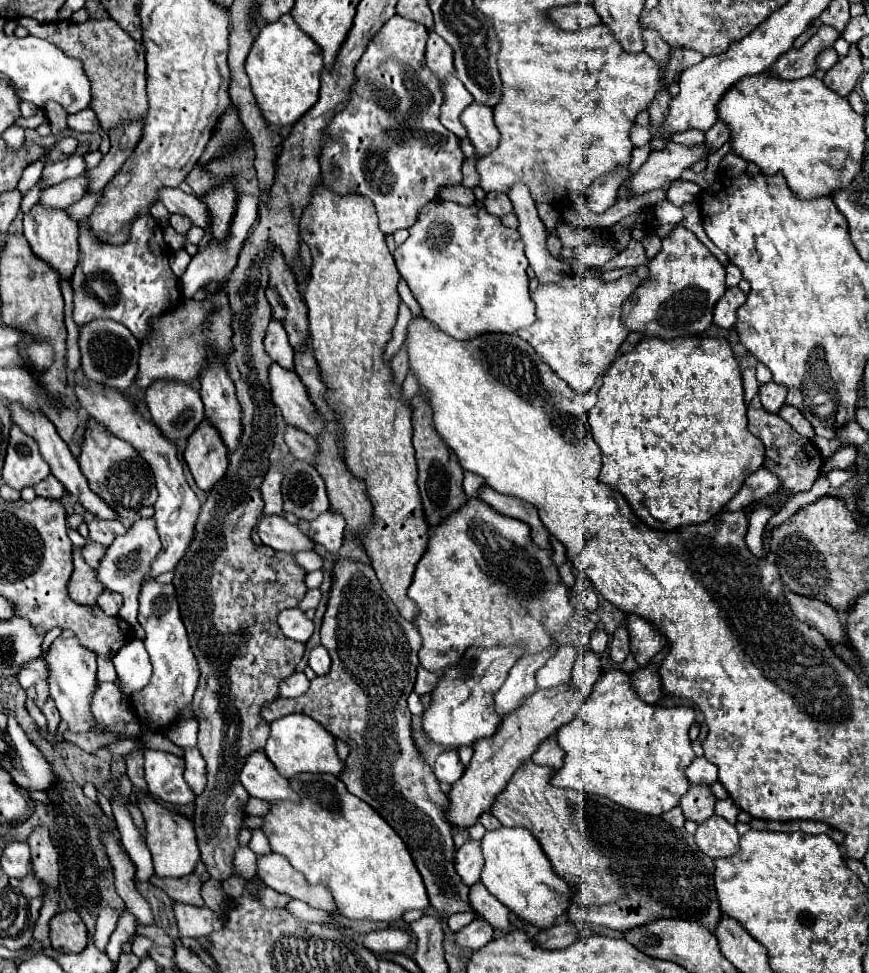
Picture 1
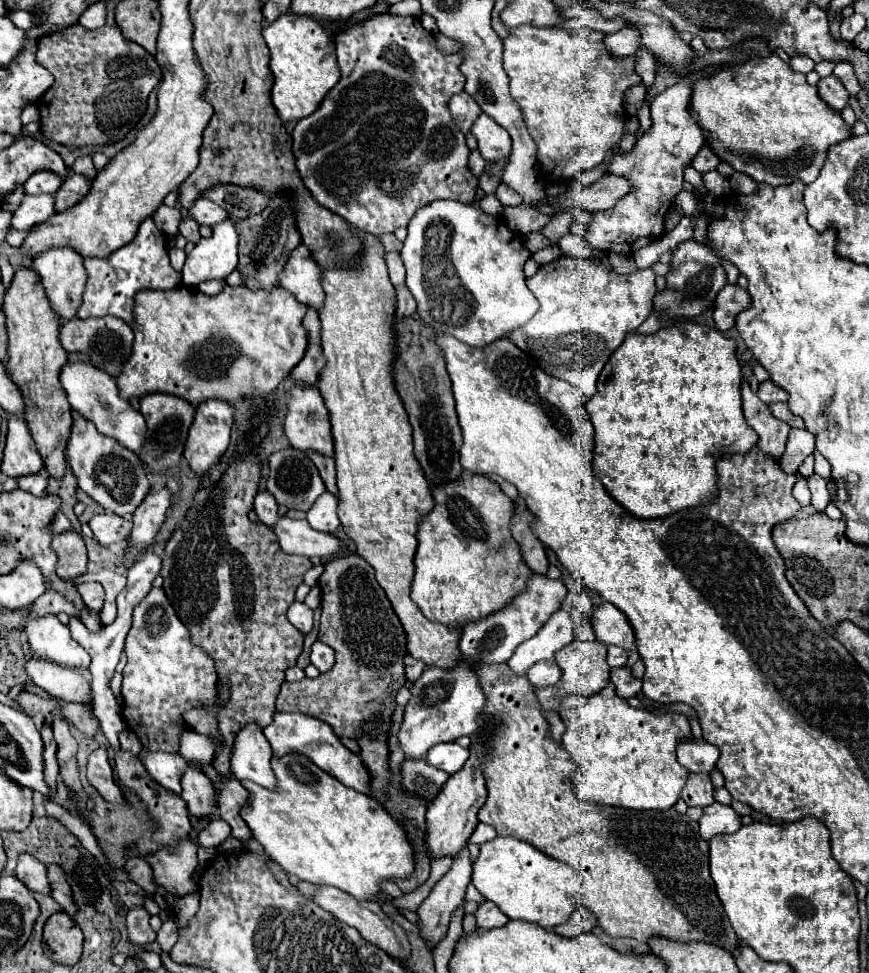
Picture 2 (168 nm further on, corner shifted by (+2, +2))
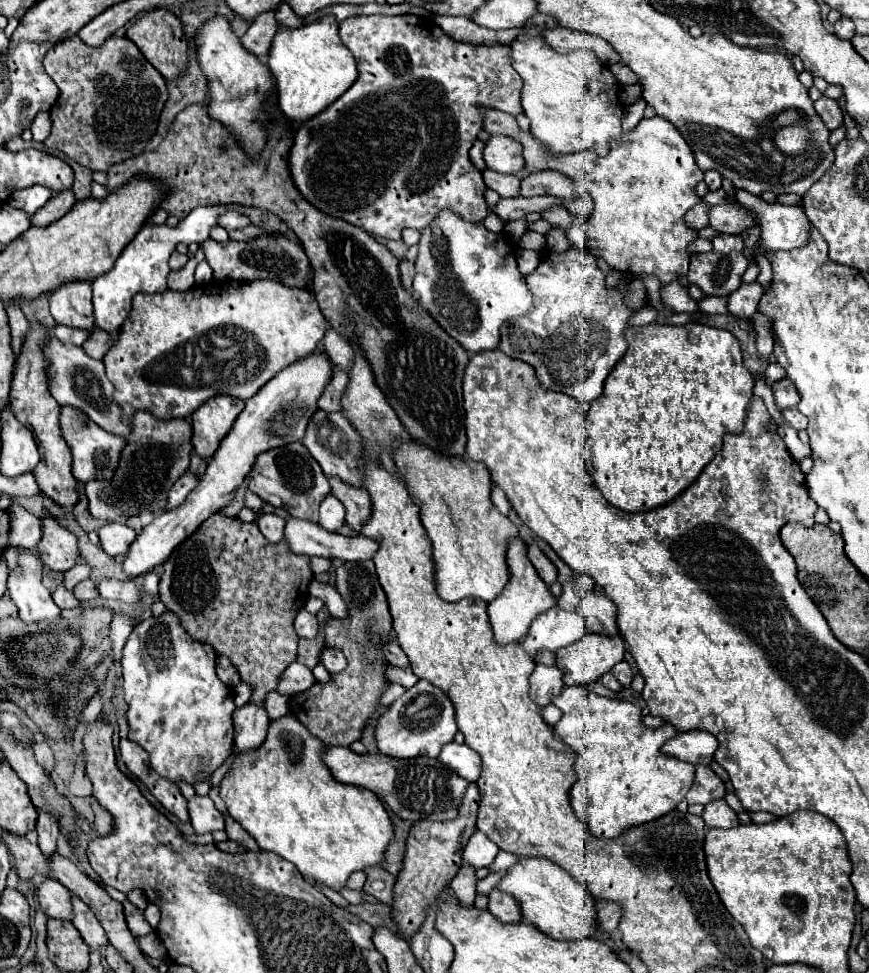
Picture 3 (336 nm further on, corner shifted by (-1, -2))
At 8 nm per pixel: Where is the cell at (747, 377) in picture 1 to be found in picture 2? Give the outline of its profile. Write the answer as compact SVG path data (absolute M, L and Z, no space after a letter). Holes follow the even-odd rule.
M743 381L741 395L743 395L745 419L749 427L759 435L757 447L771 457L781 459L785 453L785 443L791 427L785 425L785 421L779 421L771 415L769 407L763 401L759 401L759 397L751 391L749 381Z

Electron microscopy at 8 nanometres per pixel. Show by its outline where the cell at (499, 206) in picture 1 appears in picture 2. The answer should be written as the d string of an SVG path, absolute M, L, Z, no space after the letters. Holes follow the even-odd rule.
M499 183L497 191L495 191L495 197L501 201L501 205L521 205L521 195L515 193L513 189L509 189L505 183Z

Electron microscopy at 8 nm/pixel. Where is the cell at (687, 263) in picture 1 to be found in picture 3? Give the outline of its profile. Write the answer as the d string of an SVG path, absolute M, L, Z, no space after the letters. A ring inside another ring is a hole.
M698 253L690 261L688 281L698 285L706 295L728 295L742 283L742 275L750 265L744 253Z

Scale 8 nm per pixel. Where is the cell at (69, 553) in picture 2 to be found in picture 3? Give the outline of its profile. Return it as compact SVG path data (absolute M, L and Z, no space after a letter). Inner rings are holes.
M42 517L42 539L38 541L38 553L42 563L52 571L68 571L78 559L78 539L68 529L60 527L56 519Z

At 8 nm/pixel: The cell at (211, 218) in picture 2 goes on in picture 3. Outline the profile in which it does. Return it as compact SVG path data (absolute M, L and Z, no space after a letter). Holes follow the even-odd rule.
M228 211L220 217L220 227L224 227L226 231L242 229L242 227L248 227L248 225L250 225L250 219L242 213L236 213L236 211Z

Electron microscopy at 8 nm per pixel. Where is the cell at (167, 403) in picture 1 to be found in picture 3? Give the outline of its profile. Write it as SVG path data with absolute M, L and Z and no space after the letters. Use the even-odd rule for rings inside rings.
M138 411L132 419L132 433L126 437L124 453L120 453L120 465L112 475L112 481L88 481L88 509L92 517L100 521L122 521L142 511L154 515L164 513L164 503L168 499L168 489L188 471L192 453L192 427L184 419L158 421L146 411Z

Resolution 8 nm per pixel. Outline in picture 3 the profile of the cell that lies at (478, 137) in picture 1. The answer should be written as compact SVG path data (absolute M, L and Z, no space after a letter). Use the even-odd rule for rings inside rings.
M492 135L484 149L484 161L488 169L494 169L498 173L520 173L524 169L524 157L522 157L522 145L518 141L512 141L504 135Z

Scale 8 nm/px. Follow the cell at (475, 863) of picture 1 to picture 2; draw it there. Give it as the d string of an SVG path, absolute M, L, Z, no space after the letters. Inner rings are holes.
M461 849L461 853L455 855L453 865L449 873L437 881L429 897L423 901L423 905L417 909L419 921L421 921L421 937L425 937L431 943L439 943L449 927L451 913L463 905L465 889L471 883L471 857L467 849Z

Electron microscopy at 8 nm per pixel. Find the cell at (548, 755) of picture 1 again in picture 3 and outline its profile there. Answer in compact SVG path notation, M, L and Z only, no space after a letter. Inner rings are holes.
M550 703L550 705L546 705L546 707L542 707L540 715L542 715L544 723L548 723L548 725L556 725L556 723L560 721L560 717L562 717L560 709L558 709L556 705L552 705L552 703Z

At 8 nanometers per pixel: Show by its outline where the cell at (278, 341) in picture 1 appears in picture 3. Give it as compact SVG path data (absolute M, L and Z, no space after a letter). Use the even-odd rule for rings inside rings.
M272 279L244 283L210 281L182 293L172 289L156 295L144 293L134 297L132 311L120 327L116 343L104 357L106 377L114 385L114 397L124 419L130 419L136 411L148 411L160 419L188 417L216 395L250 399L284 367L316 351L324 339L324 329L328 329L328 323L316 305L312 289L292 289ZM218 337L228 337L232 341L220 347L214 341Z

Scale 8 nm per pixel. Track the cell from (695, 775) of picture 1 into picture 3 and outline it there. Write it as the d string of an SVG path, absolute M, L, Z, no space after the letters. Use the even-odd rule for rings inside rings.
M706 731L678 733L662 745L662 753L692 765L710 765L716 751L716 737Z

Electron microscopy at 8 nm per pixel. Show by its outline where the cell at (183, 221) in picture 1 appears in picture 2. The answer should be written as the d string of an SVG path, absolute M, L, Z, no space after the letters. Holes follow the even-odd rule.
M185 217L185 219L181 221L179 233L181 233L187 241L193 241L193 243L197 243L197 241L201 239L201 235L199 235L199 225L197 225L197 221L191 219L191 217Z

